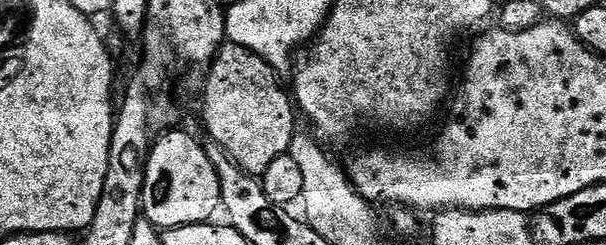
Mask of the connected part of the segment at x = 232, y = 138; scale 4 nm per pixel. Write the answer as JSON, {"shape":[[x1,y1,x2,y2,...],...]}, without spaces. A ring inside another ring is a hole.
{"shape":[[223,44,209,66,209,73,206,94,202,97,202,121,206,124,207,138,222,147,243,171,251,175,261,175,268,171,268,166,273,161,287,156,290,152,290,144,296,132,296,105,291,94,282,90,282,85,278,82,281,81,279,74,275,73,273,67,260,59,260,55,248,51,248,47]]}

